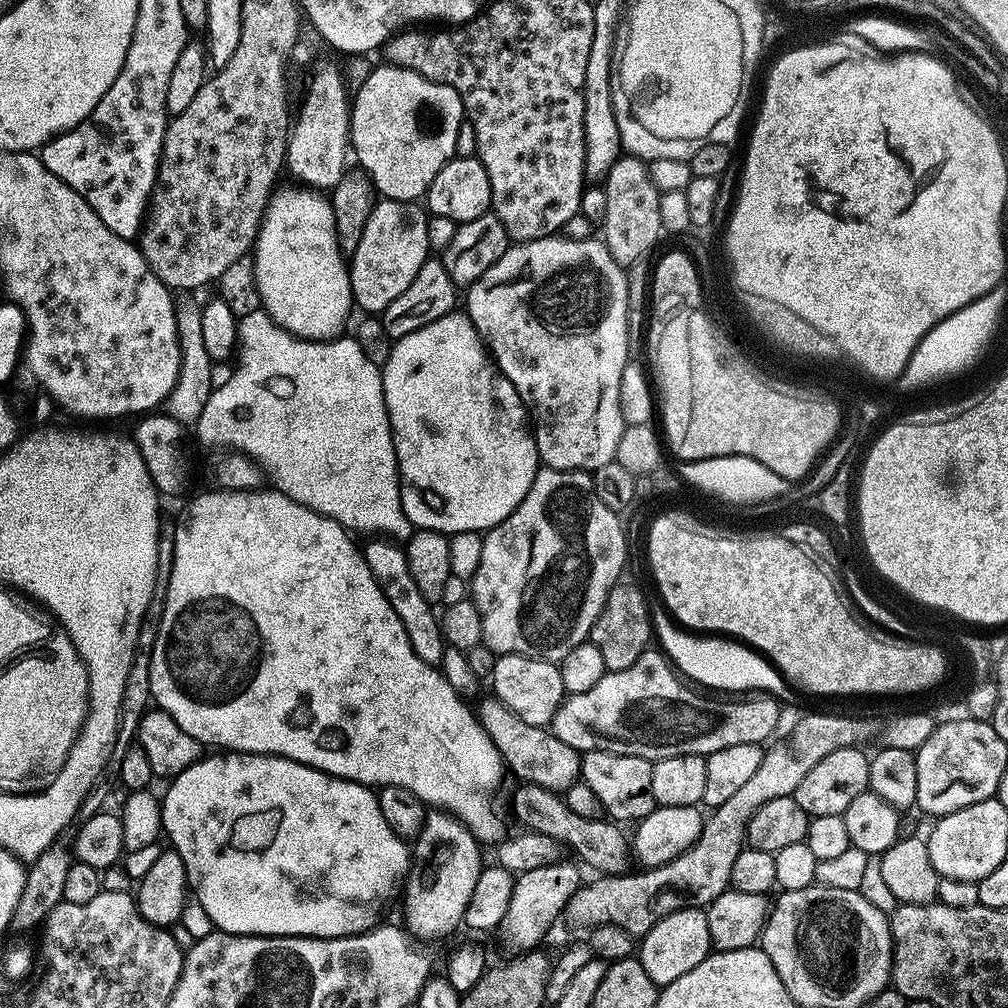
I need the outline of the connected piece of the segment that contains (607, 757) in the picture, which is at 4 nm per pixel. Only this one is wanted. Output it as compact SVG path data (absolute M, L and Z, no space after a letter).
M586 752L580 761L580 774L582 782L590 786L594 792L601 809L613 821L639 822L645 820L657 807L656 799L650 790L650 778L652 777L653 761L626 754L614 754L613 752Z

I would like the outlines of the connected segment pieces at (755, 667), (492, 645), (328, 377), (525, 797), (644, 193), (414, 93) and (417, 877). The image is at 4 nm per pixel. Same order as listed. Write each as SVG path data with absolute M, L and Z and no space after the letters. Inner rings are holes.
M653 611L650 616L655 639L660 639L659 647L665 657L693 685L705 684L708 688L725 688L728 692L740 692L736 694L755 690L760 694L775 696L781 705L788 706L791 702L793 689L789 681L761 653L732 638L721 638L716 634L693 634L678 626L677 621L667 611L659 611Z
M541 467L536 473L534 482L530 482L530 490L526 490L526 498L515 510L508 515L501 524L496 524L488 529L484 536L484 545L482 546L482 562L478 570L472 576L470 581L470 599L478 606L478 610L483 615L482 634L484 635L482 643L489 650L496 653L497 656L529 656L535 660L551 660L559 662L574 650L574 646L585 643L591 637L592 627L602 614L606 598L610 590L621 583L624 572L624 563L628 560L628 540L624 537L624 528L620 525L621 517L598 494L594 491L594 482L592 473L575 472L574 470L558 470L557 468Z
M277 325L272 328L272 336L264 336L264 328L260 328L260 332L256 332L256 336L252 336L252 344L248 344L248 336L244 336L244 341L238 344L238 354L244 357L244 364L248 364L248 348L252 348L252 352L256 352L256 360L252 360L252 364L256 364L256 384L252 384L252 400L244 400L244 404L252 404L252 416L256 416L256 412L260 412L260 424L268 424L268 432L264 432L264 436L268 436L268 440L264 440L264 444L248 444L248 440L252 440L252 416L248 416L248 408L240 408L240 416L232 416L232 420L228 420L228 428L216 428L216 424L212 424L212 420L208 420L208 416L212 416L212 404L208 401L201 410L204 420L198 418L194 423L194 434L202 443L212 444L208 446L223 446L228 450L236 450L240 444L244 444L241 452L245 456L251 456L260 465L266 473L267 479L273 480L276 483L273 485L279 491L289 496L294 502L311 506L321 516L330 517L334 522L341 524L349 533L372 532L368 534L379 534L381 537L400 542L400 532L395 532L392 536L392 528L384 528L386 518L388 518L388 524L396 524L394 518L400 516L403 510L400 474L397 470L397 454L394 450L392 427L388 421L388 411L385 404L383 371L379 365L366 358L355 337L346 337L339 336L326 341L303 340ZM264 352L268 352L268 356L272 356L272 360L264 360Z
M521 783L516 797L512 800L512 808L516 811L516 820L527 831L546 834L554 838L565 849L577 848L580 856L596 871L596 874L616 874L621 871L626 856L626 832L619 823L608 818L595 816L582 818L582 814L574 814L570 806L566 806L557 793L537 784Z
M621 155L603 177L602 187L606 194L606 214L602 221L602 239L610 254L619 264L627 266L641 254L651 253L656 239L662 236L658 202L660 192L648 173L648 166L638 156Z
M387 62L381 63L381 65L381 68L374 69L373 72L361 82L360 89L358 89L357 92L355 89L354 95L351 97L350 148L354 153L354 160L357 160L357 162L360 163L359 171L372 181L373 189L375 189L381 197L390 200L416 202L427 193L430 182L434 182L434 178L438 178L438 170L442 170L442 166L446 166L449 160L456 156L458 126L466 118L464 115L464 107L462 106L462 98L449 86L449 84L439 84L430 78L422 78L422 74L418 74L414 70L399 68L398 66L394 66Z
M428 810L424 814L424 823L421 824L418 835L415 837L414 847L410 852L410 867L403 885L405 912L408 919L406 928L413 937L446 936L456 927L464 924L466 906L470 906L470 894L474 894L474 886L478 882L478 874L482 867L480 861L481 841L457 816L443 810Z

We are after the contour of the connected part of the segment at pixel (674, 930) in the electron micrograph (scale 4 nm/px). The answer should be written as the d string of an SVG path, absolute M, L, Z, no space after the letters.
M683 908L662 918L662 922L642 937L638 944L638 959L652 981L663 986L674 982L674 978L682 978L682 974L690 974L690 970L694 970L694 966L712 951L707 911L704 908Z

